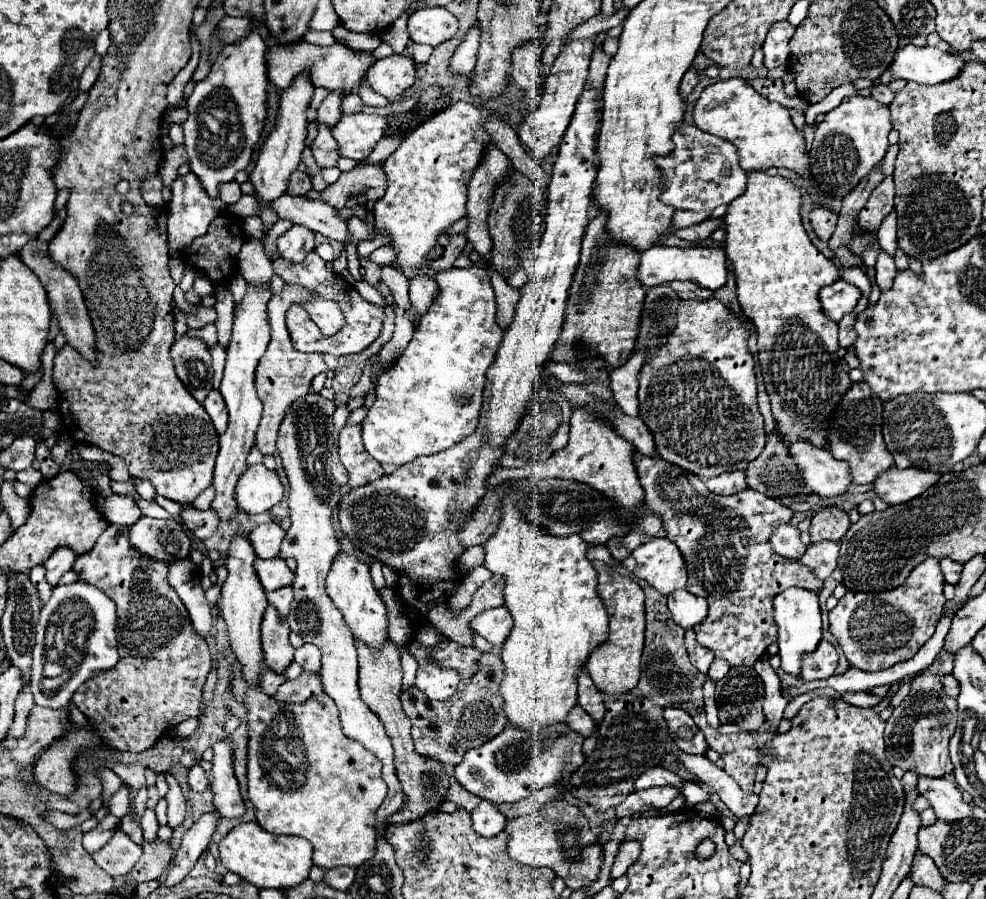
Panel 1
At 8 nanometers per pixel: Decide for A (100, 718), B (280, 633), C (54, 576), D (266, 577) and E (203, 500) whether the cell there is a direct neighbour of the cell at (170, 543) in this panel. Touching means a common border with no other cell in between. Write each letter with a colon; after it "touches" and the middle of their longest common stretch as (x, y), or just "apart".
A: touches (140, 552)
B: apart
C: apart
D: apart
E: apart

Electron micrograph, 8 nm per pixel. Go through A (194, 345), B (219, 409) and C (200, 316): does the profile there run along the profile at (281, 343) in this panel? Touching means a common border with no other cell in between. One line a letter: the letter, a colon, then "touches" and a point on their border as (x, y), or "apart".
A: apart
B: apart
C: apart

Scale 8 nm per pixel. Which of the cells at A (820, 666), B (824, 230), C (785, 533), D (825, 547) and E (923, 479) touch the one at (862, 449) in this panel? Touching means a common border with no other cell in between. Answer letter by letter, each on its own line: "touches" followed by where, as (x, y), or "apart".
A: apart
B: apart
C: apart
D: apart
E: touches (882, 472)

